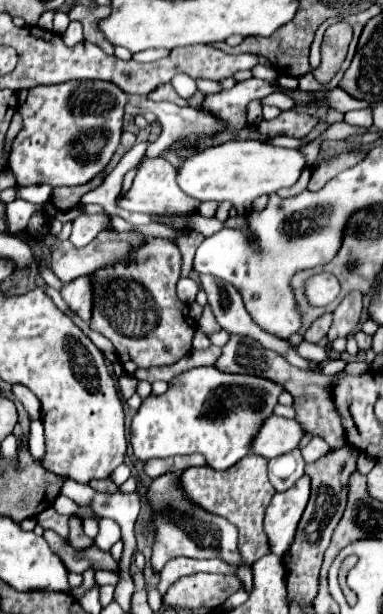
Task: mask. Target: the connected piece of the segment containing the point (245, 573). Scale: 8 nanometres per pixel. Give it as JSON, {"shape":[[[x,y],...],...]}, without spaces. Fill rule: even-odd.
{"shape":[[[165,474],[153,480],[149,488],[149,502],[153,508],[153,530],[155,530],[155,544],[151,564],[155,570],[161,570],[171,558],[187,556],[187,558],[221,558],[227,564],[233,564],[235,576],[241,580],[243,588],[251,594],[253,590],[253,572],[251,566],[243,564],[241,552],[237,548],[237,528],[229,524],[225,518],[203,512],[199,506],[193,506],[181,490],[177,488],[179,474]]]}

